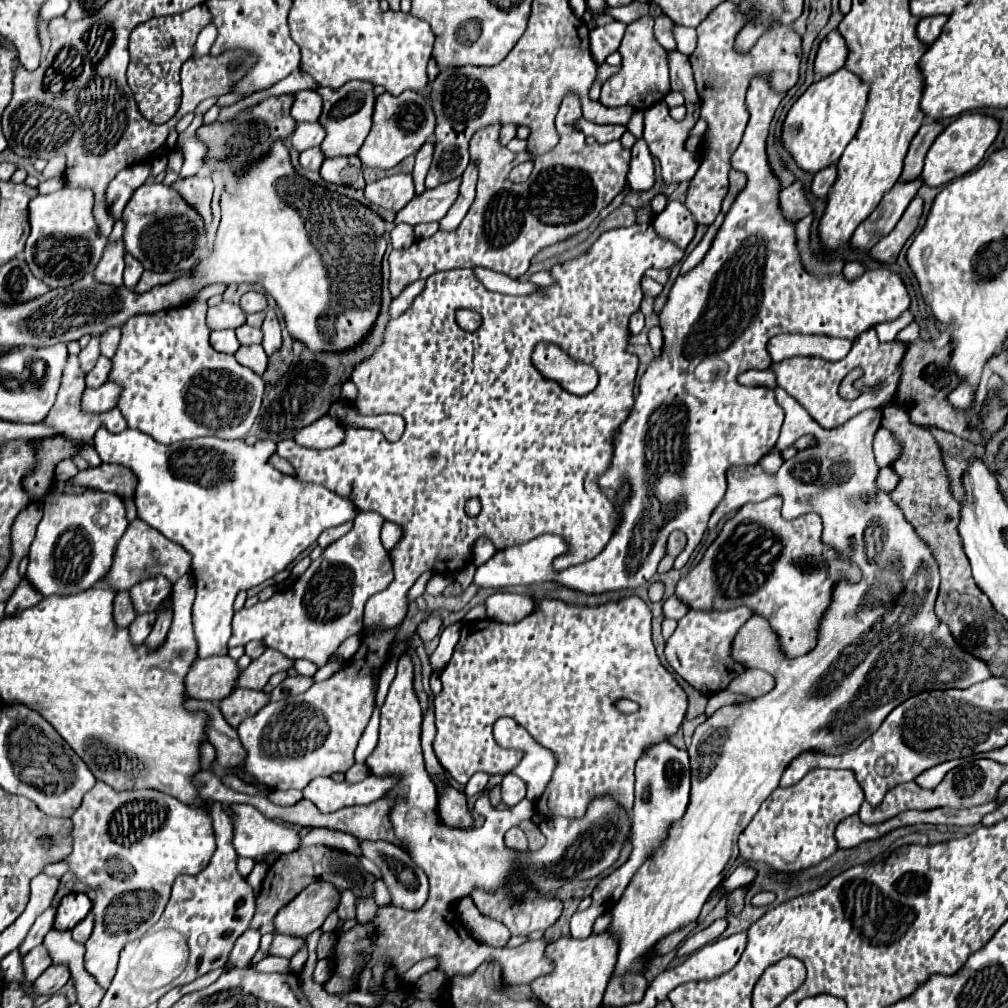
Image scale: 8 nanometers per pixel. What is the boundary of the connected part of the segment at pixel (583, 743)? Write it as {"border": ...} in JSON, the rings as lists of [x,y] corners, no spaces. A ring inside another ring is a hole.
{"border":[[[627,597],[619,603],[607,603],[603,607],[573,607],[573,605],[565,605],[563,601],[541,601],[541,607],[539,611],[533,611],[529,617],[517,621],[517,623],[511,623],[511,625],[505,625],[505,623],[497,623],[497,621],[463,621],[461,625],[461,639],[455,647],[455,653],[451,657],[451,661],[447,663],[443,675],[441,675],[441,683],[443,683],[443,689],[441,693],[435,695],[435,727],[437,727],[437,735],[433,739],[433,751],[435,751],[435,757],[437,761],[443,765],[443,769],[451,775],[451,779],[455,779],[457,783],[461,785],[467,785],[469,777],[477,771],[483,771],[487,775],[507,775],[513,771],[513,767],[517,767],[517,763],[523,759],[523,751],[519,749],[505,749],[505,747],[499,747],[493,739],[493,725],[497,719],[501,717],[511,717],[515,719],[519,725],[523,725],[527,729],[529,735],[533,735],[533,739],[549,749],[553,755],[555,755],[555,771],[553,771],[553,777],[545,789],[545,793],[541,795],[539,799],[539,811],[537,815],[541,819],[553,819],[553,817],[567,817],[567,819],[579,819],[581,815],[585,815],[587,811],[587,805],[591,803],[593,797],[597,795],[613,795],[617,801],[621,801],[621,805],[631,811],[631,807],[634,804],[634,769],[635,761],[639,759],[639,755],[645,751],[647,745],[651,743],[659,743],[659,741],[665,741],[667,737],[675,735],[685,713],[687,713],[687,695],[685,691],[679,687],[677,679],[661,665],[661,661],[657,659],[655,655],[655,647],[653,647],[653,641],[651,641],[651,609],[639,599],[639,597]],[[619,699],[629,699],[629,701],[635,701],[639,703],[639,711],[637,713],[621,713],[615,703]]]}

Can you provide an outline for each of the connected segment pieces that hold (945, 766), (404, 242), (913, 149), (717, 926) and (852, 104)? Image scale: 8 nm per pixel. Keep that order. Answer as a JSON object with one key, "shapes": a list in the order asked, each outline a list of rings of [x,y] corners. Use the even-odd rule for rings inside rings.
{"shapes":[[[[955,761],[939,763],[937,767],[931,767],[929,771],[923,771],[923,773],[915,779],[915,783],[917,783],[919,787],[923,787],[923,789],[933,789],[953,767],[955,767]]],[[[395,225],[395,229],[391,231],[393,249],[405,249],[413,241],[415,241],[415,233],[413,233],[413,227],[409,227],[409,225]]],[[[931,123],[931,125],[923,125],[919,129],[919,133],[913,137],[911,141],[911,147],[907,151],[907,157],[905,157],[905,167],[903,167],[903,173],[901,173],[901,181],[913,181],[915,177],[921,175],[923,171],[923,161],[925,161],[925,155],[929,151],[929,147],[933,145],[933,141],[937,139],[937,135],[943,131],[943,123]]],[[[717,919],[717,921],[711,923],[707,929],[703,929],[703,931],[699,931],[699,933],[691,935],[691,937],[683,943],[683,947],[677,951],[677,955],[691,955],[693,951],[701,949],[703,945],[715,941],[725,929],[727,929],[727,919]]],[[[841,67],[839,71],[809,85],[809,89],[791,107],[781,135],[783,145],[789,149],[801,169],[817,173],[821,171],[821,167],[829,167],[829,163],[839,161],[861,125],[867,95],[869,85],[863,83],[859,75],[855,75],[847,67]]]]}

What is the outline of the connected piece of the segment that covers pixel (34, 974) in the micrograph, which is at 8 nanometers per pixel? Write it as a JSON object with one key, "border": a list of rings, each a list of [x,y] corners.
{"border":[[[37,945],[33,951],[29,951],[23,957],[23,965],[25,965],[25,973],[27,973],[27,983],[33,983],[49,965],[51,965],[51,957],[47,953],[47,949],[43,945]]]}

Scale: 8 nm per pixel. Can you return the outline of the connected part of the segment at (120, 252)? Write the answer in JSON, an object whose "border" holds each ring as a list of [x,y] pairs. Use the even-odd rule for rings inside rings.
{"border":[[[117,241],[117,243],[111,243],[105,247],[105,253],[95,269],[95,279],[99,283],[109,283],[113,287],[121,287],[123,285],[123,255],[125,255],[125,245],[123,241]]]}

